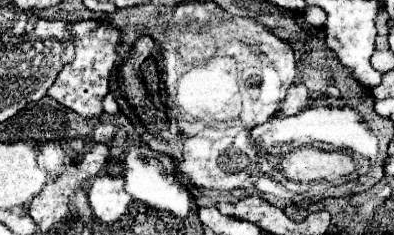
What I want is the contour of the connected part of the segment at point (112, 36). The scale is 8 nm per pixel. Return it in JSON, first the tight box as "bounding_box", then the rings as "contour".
{"bounding_box":[48,21,122,117],"contour":[[[78,21],[68,25],[68,29],[76,43],[76,57],[58,73],[56,81],[48,89],[48,95],[82,117],[98,117],[104,113],[102,97],[108,93],[108,81],[116,61],[116,47],[120,45],[122,35],[104,21]]]}

